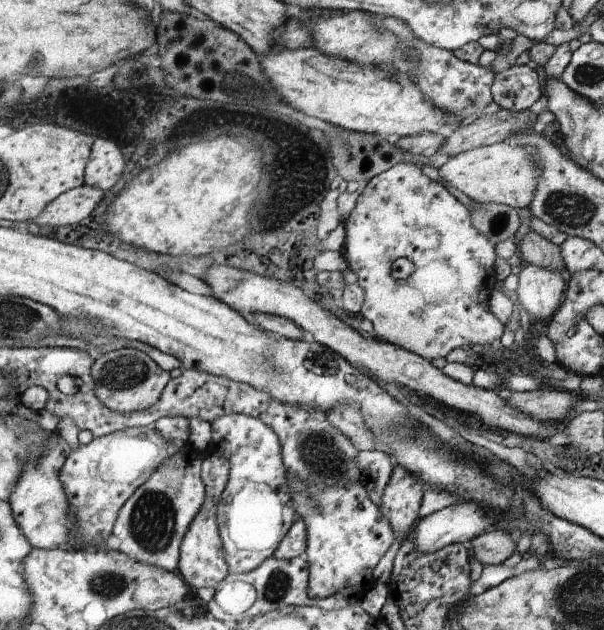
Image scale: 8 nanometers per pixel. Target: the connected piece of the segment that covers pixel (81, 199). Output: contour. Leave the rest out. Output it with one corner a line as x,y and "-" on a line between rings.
84,184
49,203
43,213
35,219
35,223
41,227
52,228
77,225
97,209
103,197
105,197
103,189

